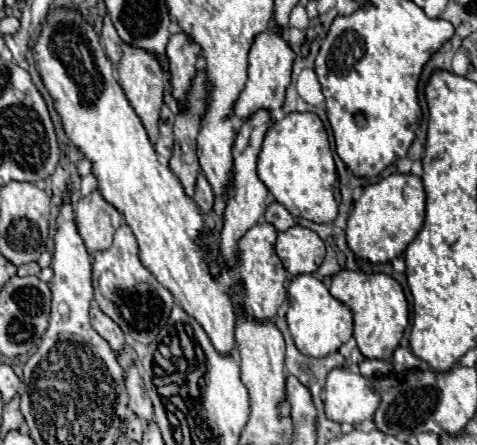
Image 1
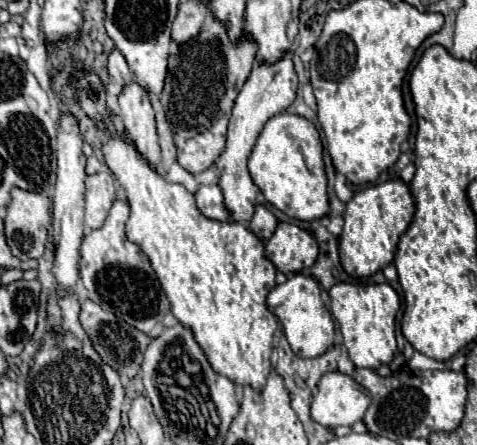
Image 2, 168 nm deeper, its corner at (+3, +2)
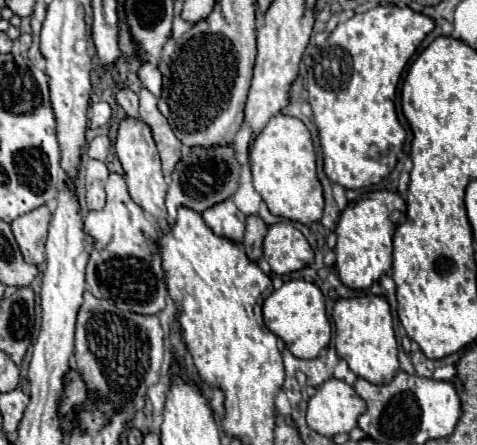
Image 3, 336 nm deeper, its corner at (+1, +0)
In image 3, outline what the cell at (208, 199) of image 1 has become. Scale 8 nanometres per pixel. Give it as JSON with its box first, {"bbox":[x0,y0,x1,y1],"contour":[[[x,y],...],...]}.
{"bbox":[203,200,245,244],"contour":[[[231,200],[215,204],[213,208],[203,212],[205,224],[221,238],[229,238],[235,244],[243,242],[245,232],[245,214],[237,210]]]}

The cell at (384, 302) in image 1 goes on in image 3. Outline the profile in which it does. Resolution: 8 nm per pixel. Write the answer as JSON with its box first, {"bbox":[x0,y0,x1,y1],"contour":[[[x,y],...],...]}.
{"bbox":[331,294,399,384],"contour":[[[373,294],[349,298],[349,300],[337,300],[331,318],[335,322],[337,356],[349,364],[351,372],[357,378],[365,378],[371,384],[391,382],[391,378],[399,370],[399,360],[397,360],[397,340],[393,334],[393,320],[387,300]]]}

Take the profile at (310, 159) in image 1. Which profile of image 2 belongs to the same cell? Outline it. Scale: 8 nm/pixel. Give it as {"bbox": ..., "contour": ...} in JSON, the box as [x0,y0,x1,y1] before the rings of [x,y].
{"bbox":[249,114,329,220],"contour":[[[275,114],[261,130],[249,156],[249,174],[267,202],[297,220],[319,220],[329,212],[323,146],[317,128],[303,116]]]}

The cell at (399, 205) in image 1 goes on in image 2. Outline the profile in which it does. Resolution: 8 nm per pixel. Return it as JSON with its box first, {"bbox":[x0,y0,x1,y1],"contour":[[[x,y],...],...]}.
{"bbox":[339,180,415,278],"contour":[[[387,180],[383,184],[373,184],[367,190],[357,192],[343,212],[345,224],[339,236],[339,256],[341,266],[353,278],[367,278],[391,264],[397,250],[399,236],[407,230],[413,220],[415,200],[409,184],[403,180]]]}

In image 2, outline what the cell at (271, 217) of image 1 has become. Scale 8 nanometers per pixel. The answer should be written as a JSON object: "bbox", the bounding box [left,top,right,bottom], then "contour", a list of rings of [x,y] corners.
{"bbox":[249,206,277,240],"contour":[[[257,206],[253,220],[249,224],[249,228],[261,238],[261,240],[269,240],[277,228],[277,218],[271,214],[271,210],[267,210],[265,206]]]}

